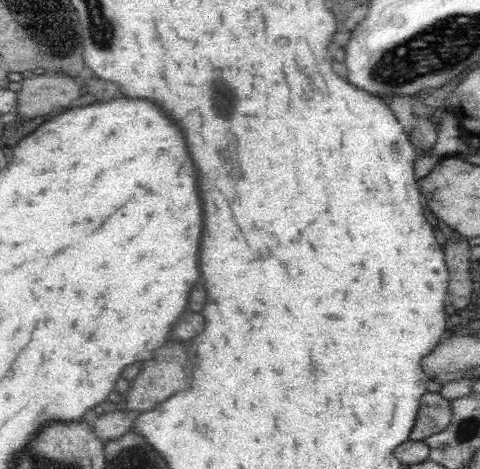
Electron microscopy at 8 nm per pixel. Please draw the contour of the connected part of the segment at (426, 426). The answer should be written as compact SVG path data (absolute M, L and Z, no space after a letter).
M439 392L423 394L409 438L424 441L430 435L442 432L451 423L451 402L452 400L444 398Z

